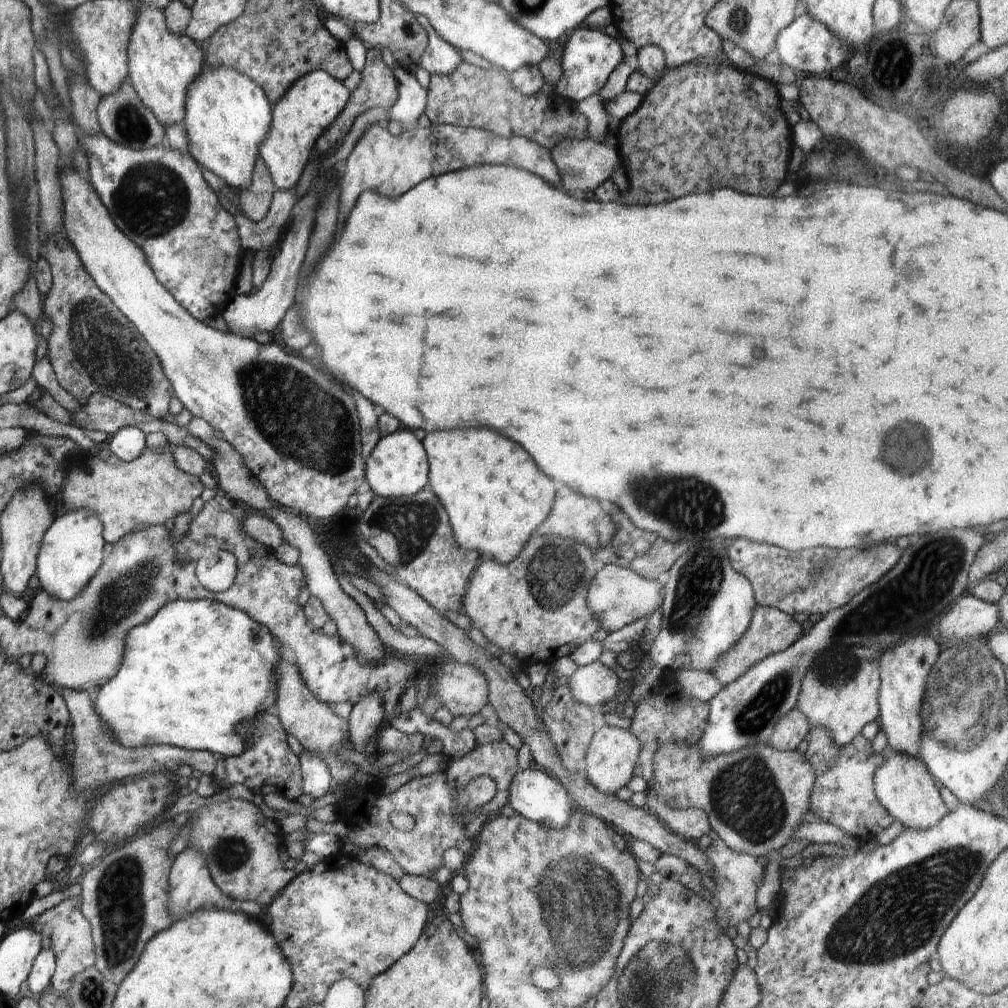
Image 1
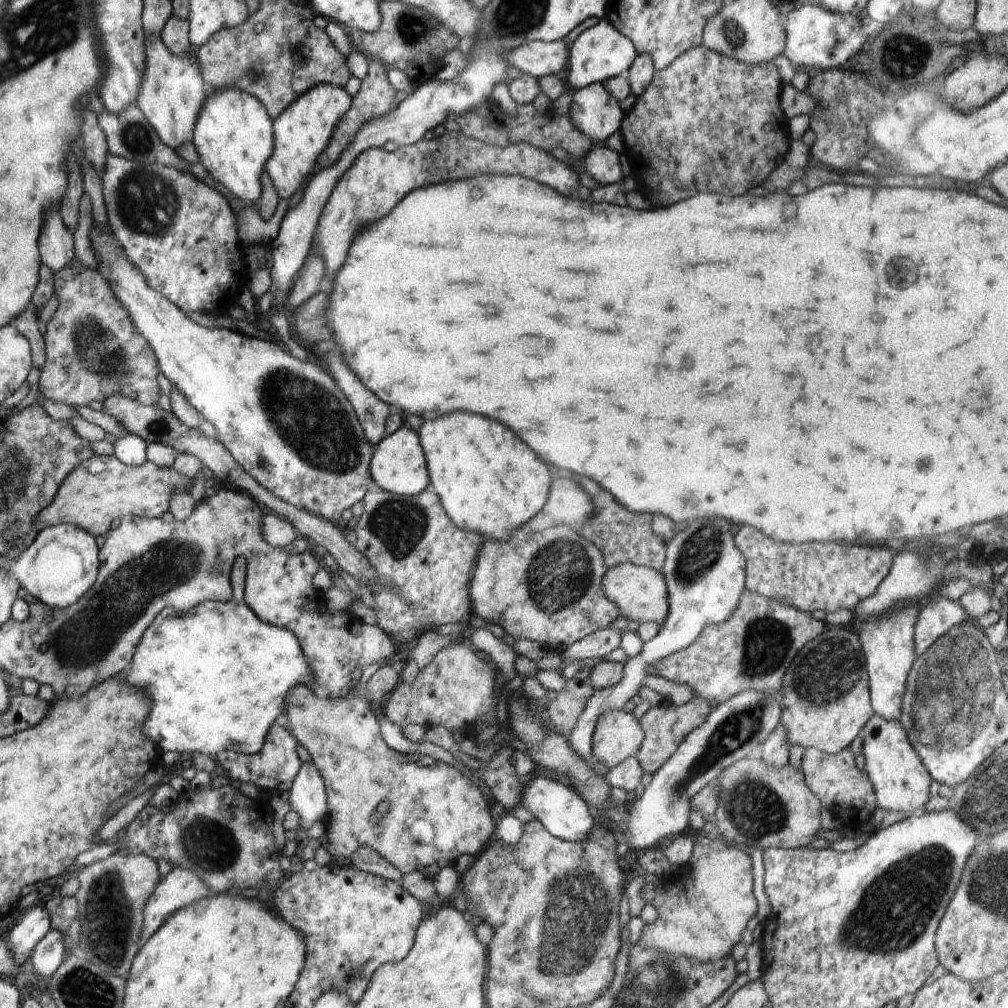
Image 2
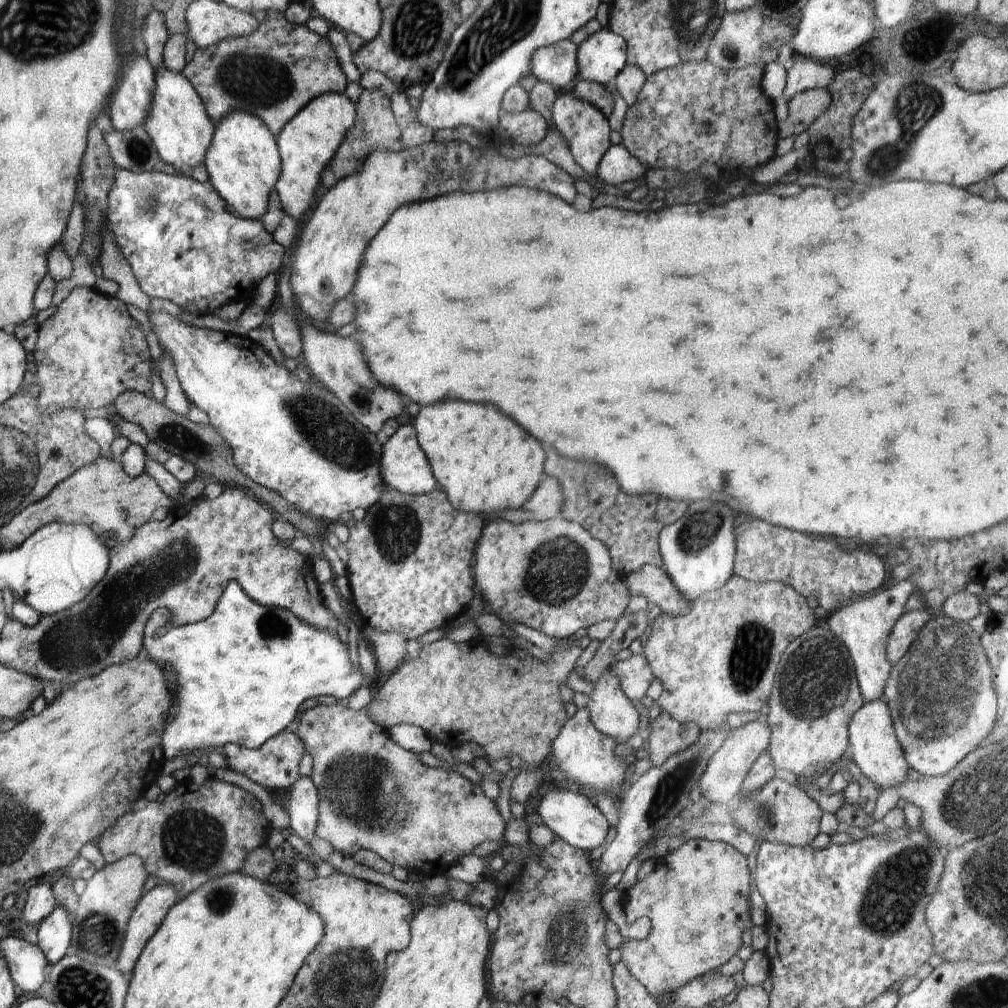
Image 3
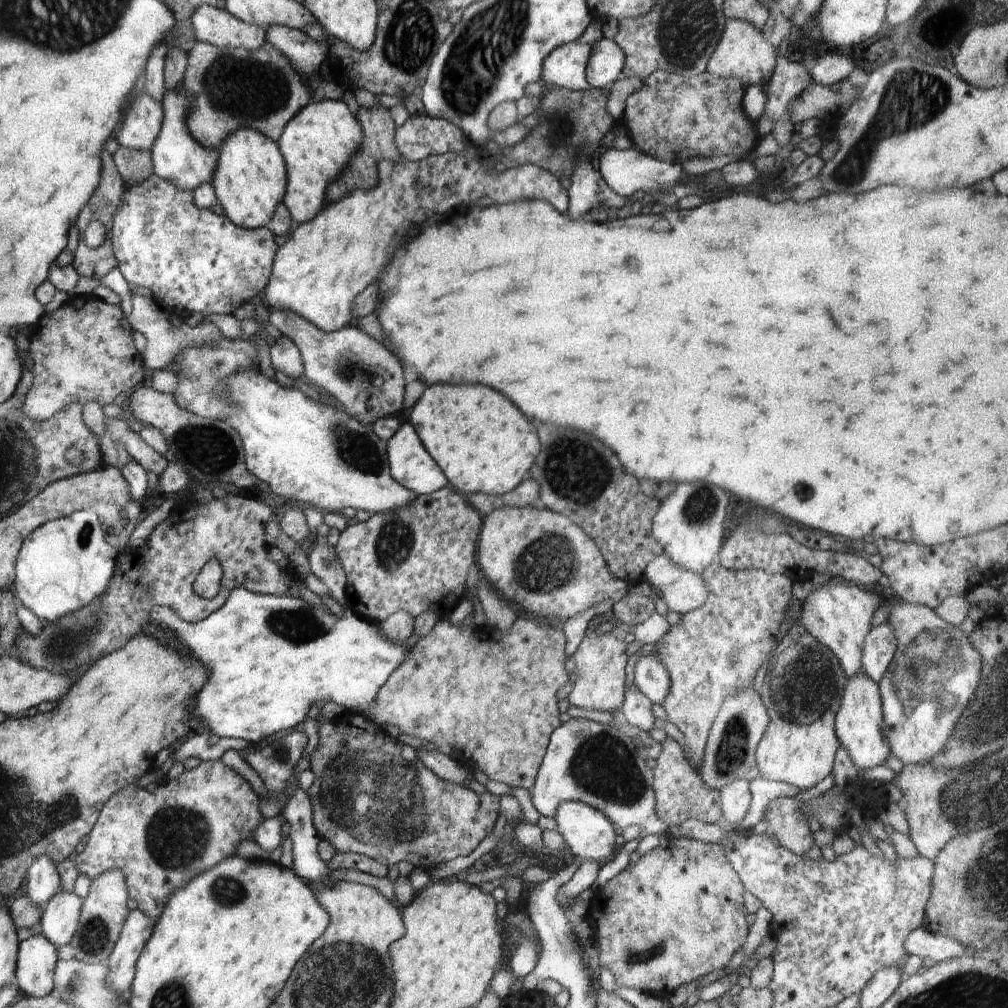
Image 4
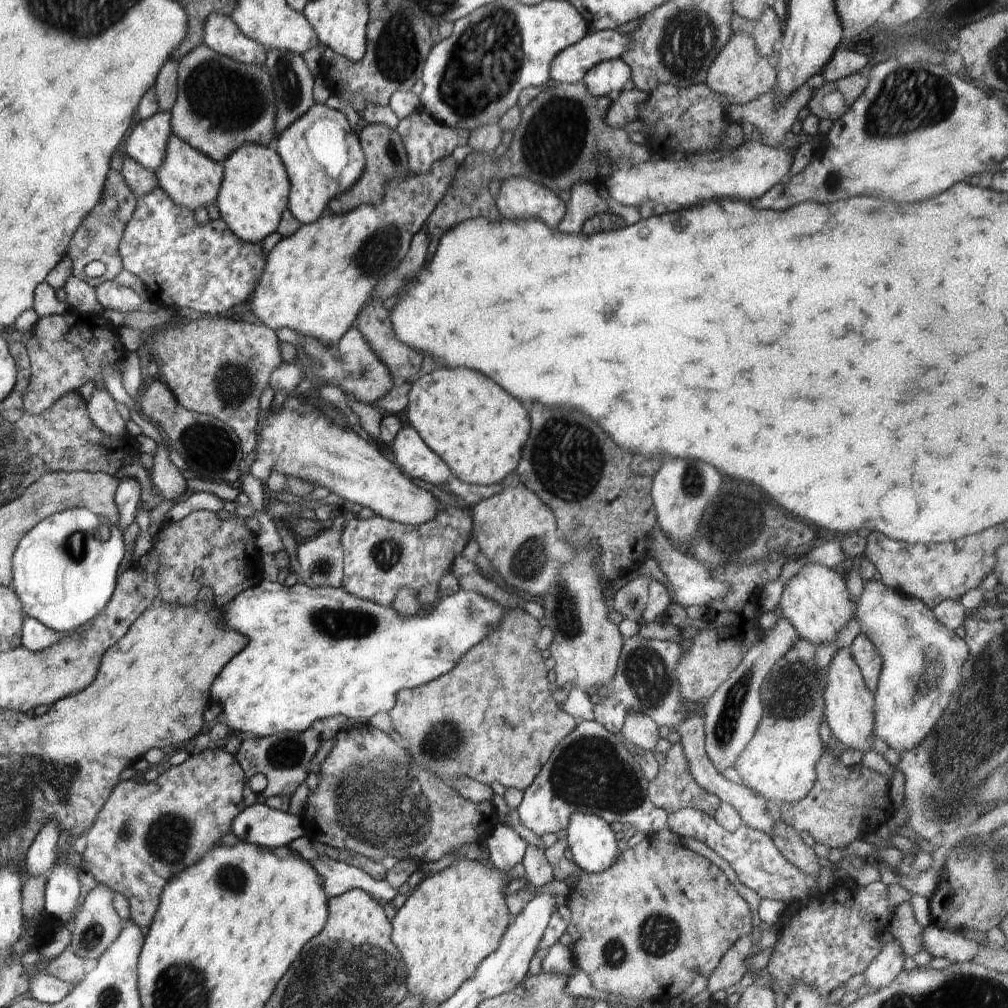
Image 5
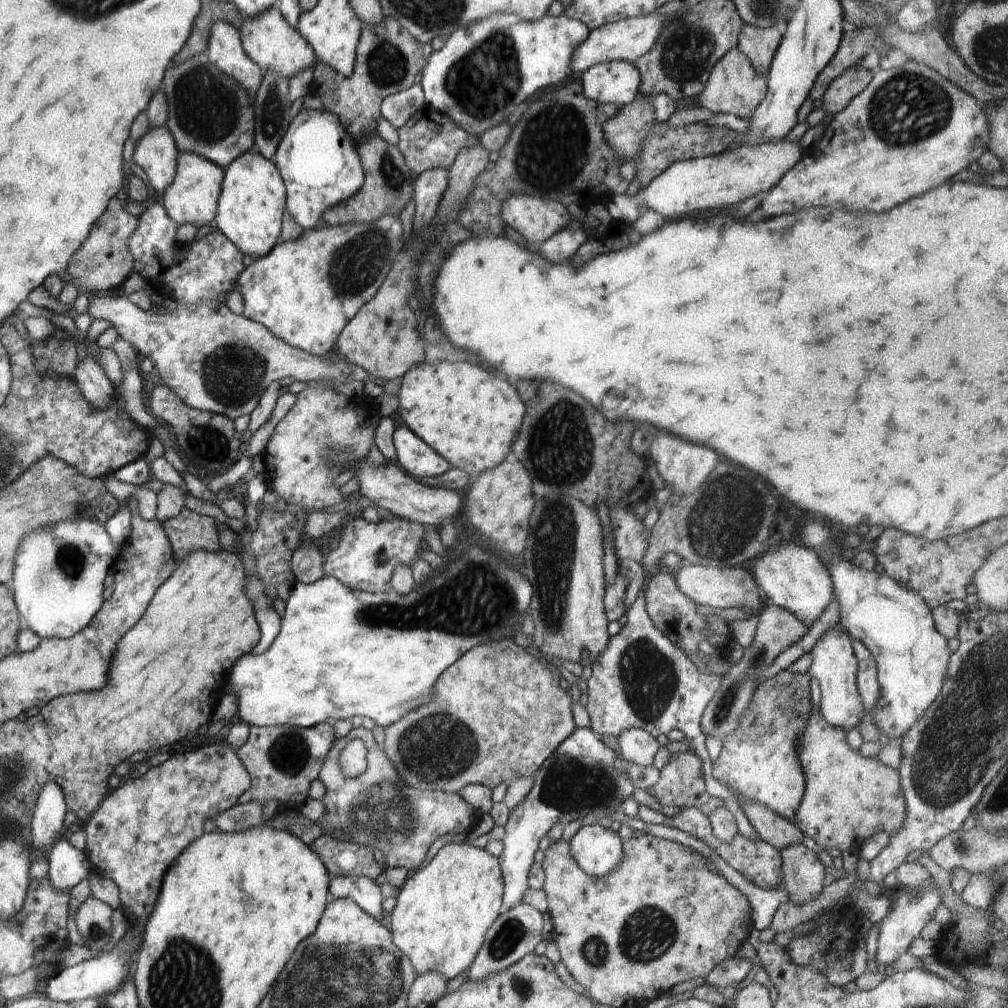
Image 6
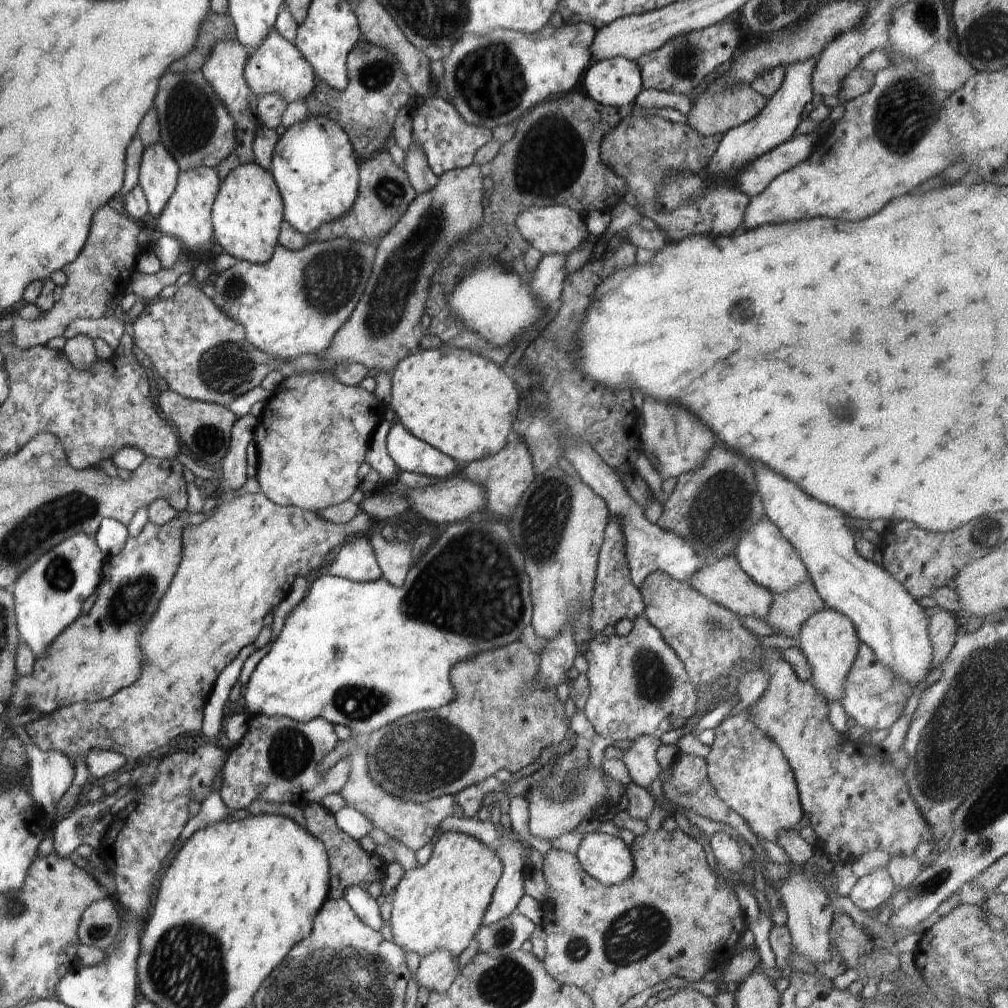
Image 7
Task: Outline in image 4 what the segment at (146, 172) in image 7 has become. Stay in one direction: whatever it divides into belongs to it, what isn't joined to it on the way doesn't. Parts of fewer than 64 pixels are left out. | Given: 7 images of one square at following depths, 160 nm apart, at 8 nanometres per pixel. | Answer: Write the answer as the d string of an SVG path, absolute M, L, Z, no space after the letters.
M143 91L140 96L133 100L132 106L128 109L126 119L120 124L120 132L116 136L117 142L126 148L136 150L148 149L150 152L159 136L160 130L162 130L164 115L161 101L157 101L155 97Z

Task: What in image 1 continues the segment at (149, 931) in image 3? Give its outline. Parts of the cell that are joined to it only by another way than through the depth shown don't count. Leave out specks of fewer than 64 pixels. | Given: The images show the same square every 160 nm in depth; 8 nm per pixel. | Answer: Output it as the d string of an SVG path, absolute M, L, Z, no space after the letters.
M186 847L173 860L170 872L171 899L170 910L173 918L182 918L202 908L216 906L220 909L228 908L238 912L241 902L226 896L212 880L205 856L194 847Z

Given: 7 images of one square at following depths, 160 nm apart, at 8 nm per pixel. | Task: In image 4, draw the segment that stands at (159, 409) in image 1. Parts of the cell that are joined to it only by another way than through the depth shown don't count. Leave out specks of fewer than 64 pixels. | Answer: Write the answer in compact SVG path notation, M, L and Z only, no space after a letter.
M92 293L72 296L56 311L44 314L36 324L36 328L30 331L29 338L28 366L33 372L33 381L23 402L23 412L35 423L50 419L70 403L85 405L87 402L94 401L101 407L112 404L116 396L120 396L122 392L126 393L126 390L132 390L144 380L144 366L134 346L134 332L126 322L120 305L108 301L102 302L101 298L96 298Z

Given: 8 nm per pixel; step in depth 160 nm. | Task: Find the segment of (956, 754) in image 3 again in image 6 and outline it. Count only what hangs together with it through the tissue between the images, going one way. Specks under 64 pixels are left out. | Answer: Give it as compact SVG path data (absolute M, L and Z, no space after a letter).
M812 516L812 520L814 520L814 522L810 522L810 520L806 520L806 518L798 520L798 524L800 524L802 528L798 528L795 539L808 546L808 548L812 549L819 556L819 559L827 566L831 579L833 580L833 595L835 596L835 600L838 599L841 607L839 625L844 626L844 628L848 630L848 633L850 633L853 639L859 640L862 644L865 644L865 647L868 648L868 650L872 653L872 656L876 661L877 679L881 689L878 702L876 702L875 707L872 708L870 713L871 721L877 726L880 732L886 734L888 738L902 738L903 734L908 732L908 729L912 728L912 725L916 724L916 721L921 719L921 716L924 716L924 713L928 710L928 708L930 708L932 702L936 700L936 697L942 688L949 665L949 660L952 654L948 648L947 638L942 636L936 630L931 608L924 602L924 599L917 592L906 588L904 585L899 585L892 577L889 577L886 573L877 574L874 570L867 571L863 568L860 568L859 566L856 566L854 562L850 563L849 561L840 558L842 552L841 544L838 544L838 540L836 542L830 542L828 540L828 536L830 534L830 528L828 528L828 526L830 526L830 524L825 522L820 516L816 516L816 518Z

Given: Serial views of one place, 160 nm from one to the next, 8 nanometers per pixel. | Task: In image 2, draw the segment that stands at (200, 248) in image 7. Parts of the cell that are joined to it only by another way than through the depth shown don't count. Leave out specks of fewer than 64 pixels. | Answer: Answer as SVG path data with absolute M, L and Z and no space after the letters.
M146 30L145 54L146 66L135 102L156 129L160 140L176 150L181 144L192 141L208 95L206 84L193 53L175 55L164 44L161 35L147 33Z

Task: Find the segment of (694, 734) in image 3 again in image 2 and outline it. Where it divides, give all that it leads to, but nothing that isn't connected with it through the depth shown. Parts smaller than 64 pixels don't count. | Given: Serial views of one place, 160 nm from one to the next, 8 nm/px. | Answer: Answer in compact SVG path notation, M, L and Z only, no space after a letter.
M698 696L692 697L683 705L650 707L638 720L645 732L642 746L636 754L643 772L652 776L676 752L684 738L708 718L713 709L714 704Z

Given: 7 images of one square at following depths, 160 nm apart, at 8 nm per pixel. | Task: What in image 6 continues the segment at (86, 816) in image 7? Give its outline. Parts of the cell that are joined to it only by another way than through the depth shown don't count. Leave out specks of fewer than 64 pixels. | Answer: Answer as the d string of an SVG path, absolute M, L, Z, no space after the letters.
M60 839L48 851L47 879L60 892L68 892L91 874L91 862L84 850L77 850L66 839Z

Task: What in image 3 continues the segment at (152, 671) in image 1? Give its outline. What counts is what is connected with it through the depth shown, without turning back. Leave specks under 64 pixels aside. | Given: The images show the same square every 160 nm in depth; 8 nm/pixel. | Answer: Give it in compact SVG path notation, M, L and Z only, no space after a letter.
M234 579L227 584L208 618L156 636L156 630L162 628L169 617L168 609L162 607L156 610L144 634L144 642L148 640L144 648L149 657L168 668L174 678L176 698L170 712L172 724L168 724L168 736L164 736L163 744L164 754L169 759L191 752L209 752L228 743L256 750L287 728L298 716L298 710L307 698L323 694L346 698L367 682L362 678L360 668L350 664L348 650L338 636L312 628L288 609L258 604Z

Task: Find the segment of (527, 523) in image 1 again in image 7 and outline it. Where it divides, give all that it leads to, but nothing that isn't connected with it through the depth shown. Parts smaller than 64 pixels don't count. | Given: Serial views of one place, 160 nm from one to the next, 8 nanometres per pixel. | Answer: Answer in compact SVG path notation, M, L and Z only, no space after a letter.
M442 346L436 350L420 350L404 357L393 370L390 407L416 438L427 442L453 458L459 466L494 456L506 446L508 434L520 409L520 392L514 380L490 360L468 350Z

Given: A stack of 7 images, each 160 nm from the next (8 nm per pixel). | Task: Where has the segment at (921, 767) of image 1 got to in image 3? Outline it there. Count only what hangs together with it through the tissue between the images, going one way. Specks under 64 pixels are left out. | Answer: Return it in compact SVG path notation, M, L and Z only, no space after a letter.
M885 699L864 703L858 712L853 714L849 722L849 743L852 750L852 760L860 768L862 774L883 789L901 785L908 780L908 770L911 766L905 759L904 751L897 739L891 719L891 712Z

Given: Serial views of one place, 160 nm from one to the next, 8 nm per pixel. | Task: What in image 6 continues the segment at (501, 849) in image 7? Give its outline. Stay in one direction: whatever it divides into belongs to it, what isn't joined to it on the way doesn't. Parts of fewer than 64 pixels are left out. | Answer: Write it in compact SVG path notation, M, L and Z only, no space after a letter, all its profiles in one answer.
M576 727L575 731L540 765L534 774L534 785L528 795L509 812L503 839L501 864L503 883L503 910L522 902L528 890L529 870L534 863L538 842L556 824L566 826L572 820L581 820L602 809L602 816L622 811L622 804L634 798L634 788L629 776L614 766L616 752L608 747L604 737L591 728Z

